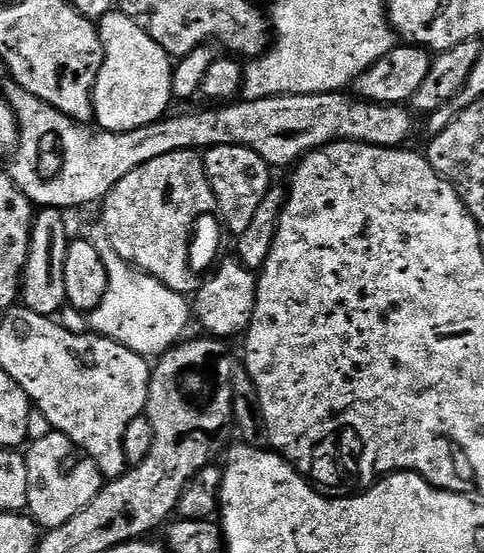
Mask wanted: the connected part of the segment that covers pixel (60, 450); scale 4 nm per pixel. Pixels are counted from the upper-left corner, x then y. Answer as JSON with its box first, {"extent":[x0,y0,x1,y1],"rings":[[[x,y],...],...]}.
{"extent":[25,432,103,531],"rings":[[[48,432],[33,447],[28,447],[25,459],[27,460],[27,513],[42,531],[59,528],[59,524],[67,524],[75,512],[87,508],[91,500],[98,494],[103,485],[103,479],[97,465],[88,454],[74,444],[70,438],[56,432]]]}

